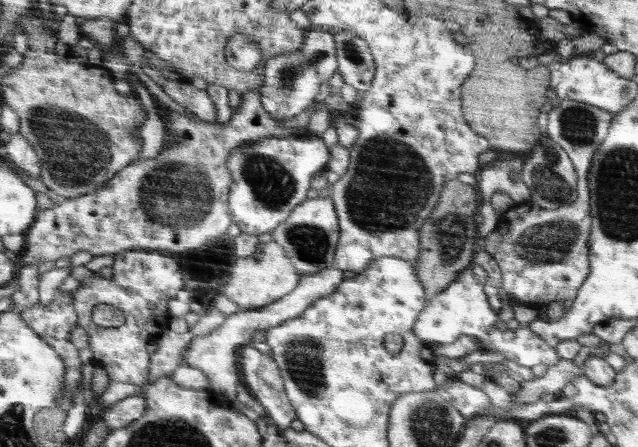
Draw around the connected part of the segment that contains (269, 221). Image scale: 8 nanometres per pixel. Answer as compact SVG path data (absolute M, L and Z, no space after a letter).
M312 134L279 136L279 139L263 137L245 145L234 148L231 152L231 173L235 173L235 185L231 185L231 213L235 213L235 223L243 233L261 235L272 233L275 228L289 219L291 212L307 198L311 178L321 172L330 163L329 149L325 147L323 139Z

